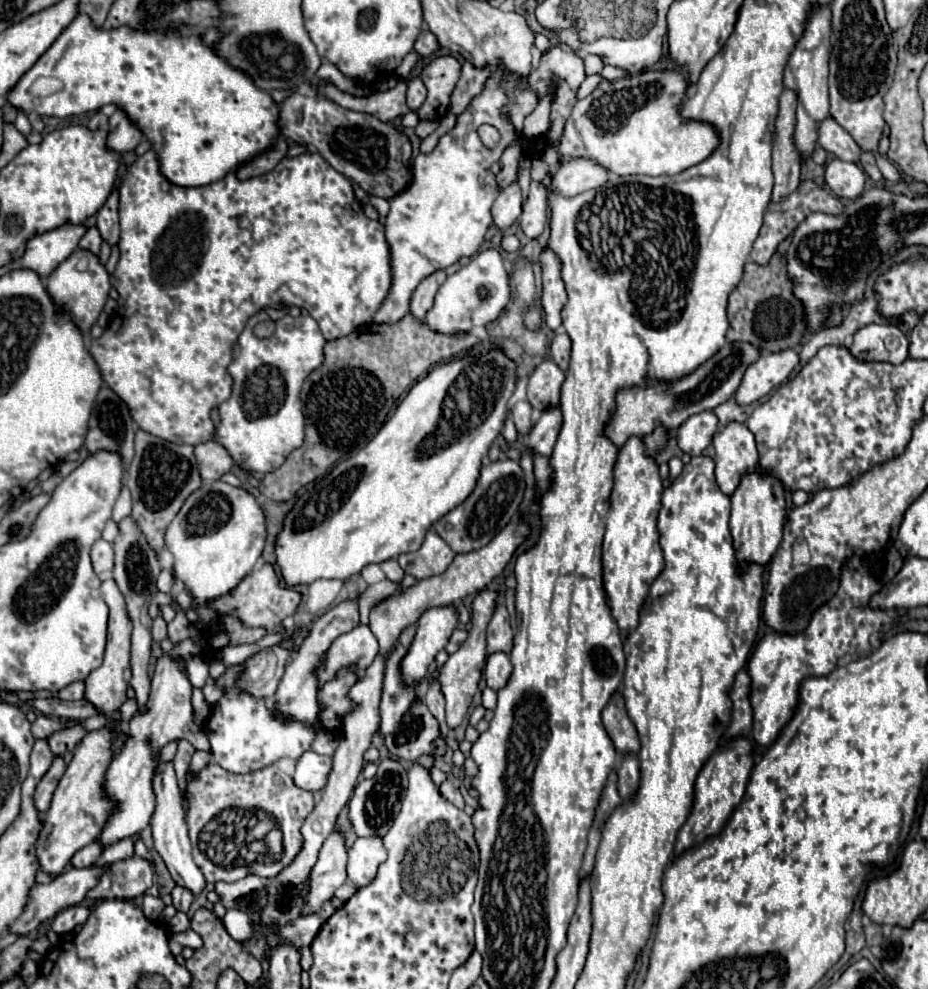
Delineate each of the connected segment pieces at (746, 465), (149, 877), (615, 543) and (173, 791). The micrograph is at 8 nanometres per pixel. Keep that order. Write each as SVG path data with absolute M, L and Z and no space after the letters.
M730 421L712 437L716 481L726 495L732 495L740 483L744 471L752 471L758 465L756 441L744 423Z
M130 857L110 865L98 885L88 893L90 899L136 899L154 885L154 863Z
M630 437L620 447L614 465L614 487L610 493L610 513L602 545L604 587L610 599L612 617L622 635L638 625L638 611L648 595L648 587L658 577L664 565L658 537L658 509L662 507L662 479L654 457L646 455L642 437Z
M158 763L156 775L154 775L154 793L156 793L156 811L154 811L152 823L150 823L152 835L154 835L154 847L156 847L158 855L164 859L172 879L180 887L186 887L194 897L198 897L206 887L206 879L190 855L188 829L186 829L186 821L184 821L184 809L180 803L180 791L176 785L176 775L174 775L172 763Z

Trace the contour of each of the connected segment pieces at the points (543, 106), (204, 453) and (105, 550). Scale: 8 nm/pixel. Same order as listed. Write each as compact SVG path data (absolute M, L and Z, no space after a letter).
M552 84L549 88L549 92L540 100L536 109L525 118L522 130L524 137L536 139L544 135L548 130L554 90L555 85Z
M218 441L200 443L194 449L194 455L198 461L198 473L200 473L202 481L218 481L234 465L232 457Z
M98 539L92 547L92 567L98 575L106 575L108 571L112 571L114 565L114 553L112 553L112 545L106 543L104 539Z

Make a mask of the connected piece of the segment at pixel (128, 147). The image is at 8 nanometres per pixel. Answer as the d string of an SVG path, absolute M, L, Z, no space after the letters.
M116 109L108 121L106 147L116 153L126 153L126 151L134 151L140 139L142 133L128 121L128 117L120 109Z

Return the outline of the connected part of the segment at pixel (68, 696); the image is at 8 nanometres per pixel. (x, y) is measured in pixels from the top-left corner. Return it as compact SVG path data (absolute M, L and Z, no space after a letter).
M74 681L74 683L66 685L64 689L58 691L58 697L66 699L66 701L80 701L84 697L84 683L82 681Z

